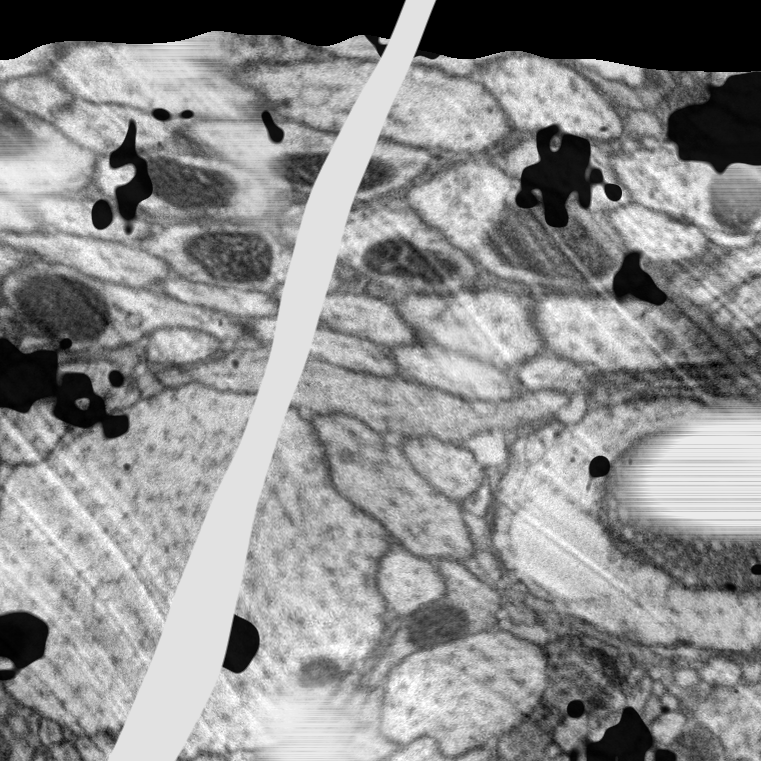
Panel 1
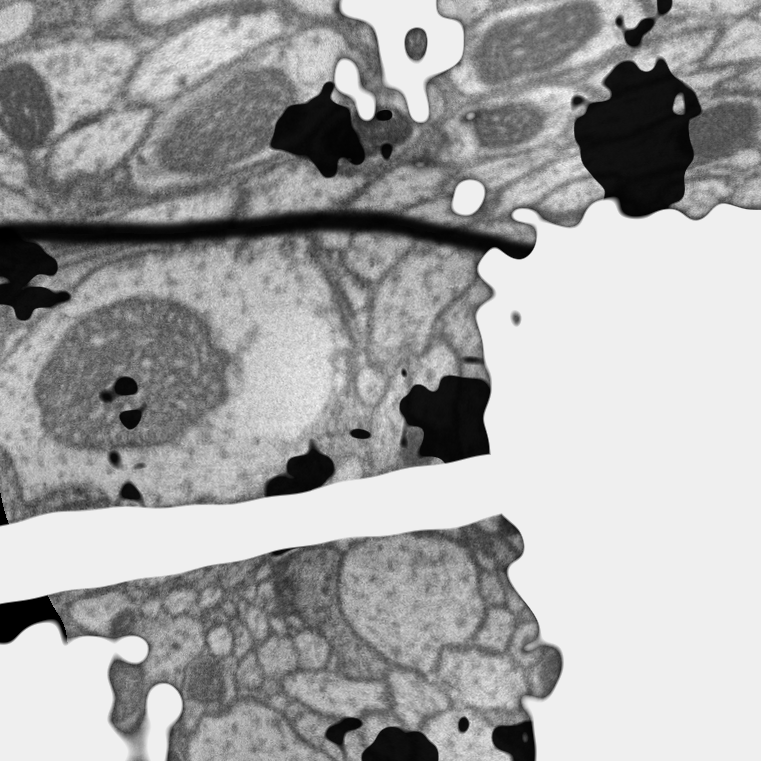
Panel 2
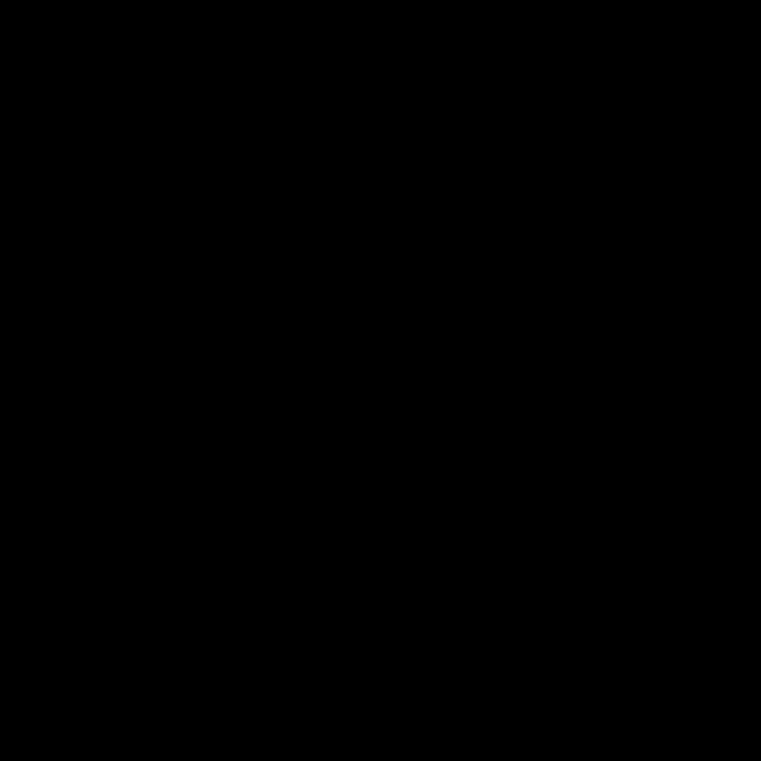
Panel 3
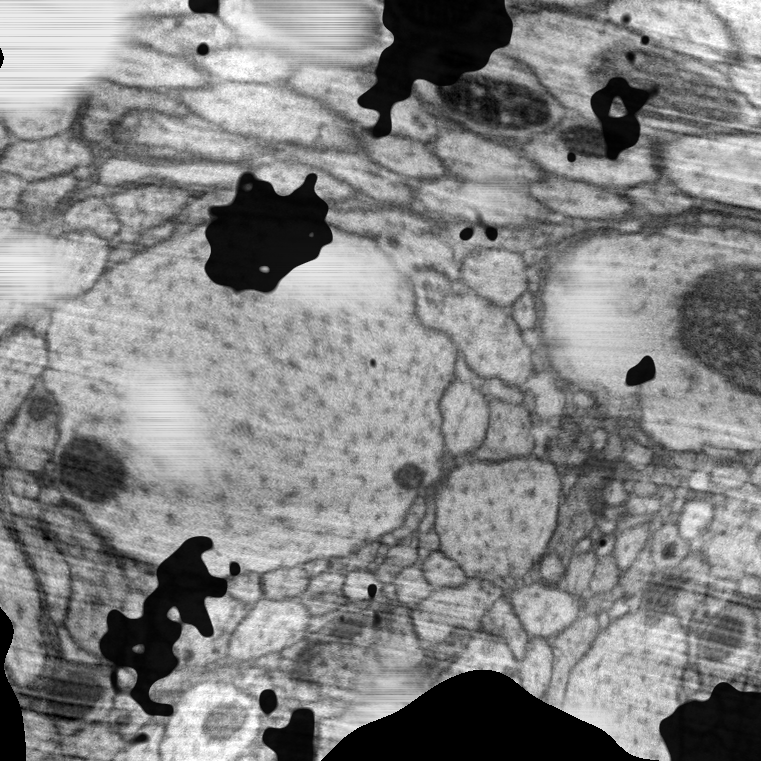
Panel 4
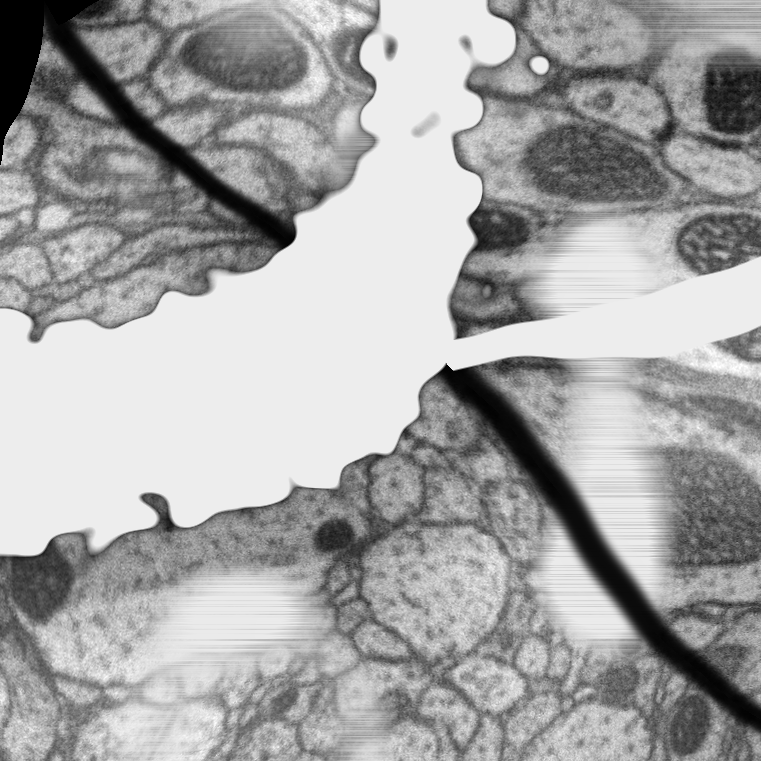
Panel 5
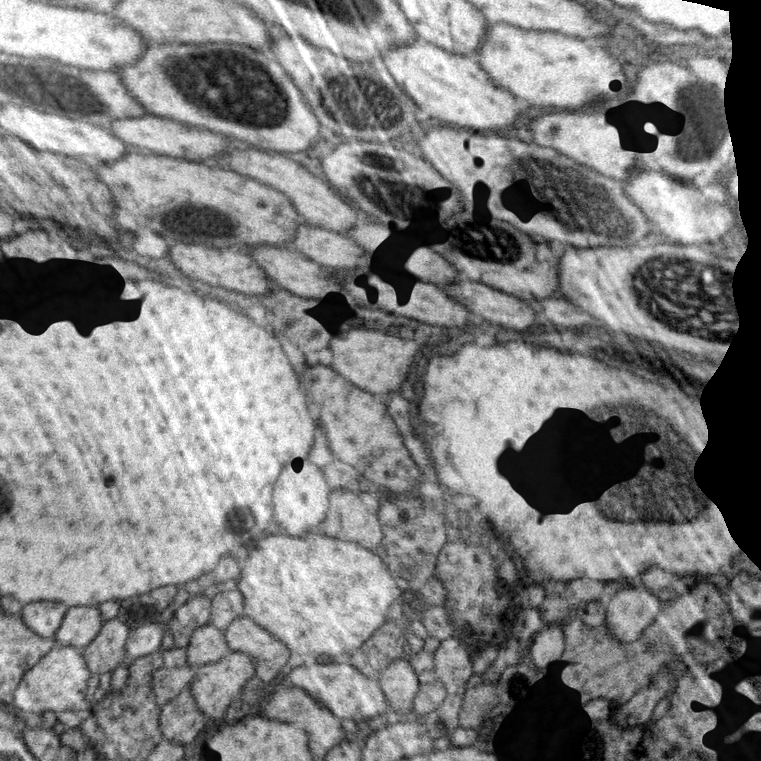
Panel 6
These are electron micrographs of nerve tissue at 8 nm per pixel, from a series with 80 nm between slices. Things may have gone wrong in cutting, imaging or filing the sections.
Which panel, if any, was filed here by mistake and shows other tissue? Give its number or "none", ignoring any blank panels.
none

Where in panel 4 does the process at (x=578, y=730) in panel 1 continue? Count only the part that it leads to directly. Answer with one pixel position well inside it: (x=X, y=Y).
(x=578, y=577)

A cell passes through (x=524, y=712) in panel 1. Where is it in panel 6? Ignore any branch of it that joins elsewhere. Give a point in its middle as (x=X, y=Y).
(x=310, y=594)

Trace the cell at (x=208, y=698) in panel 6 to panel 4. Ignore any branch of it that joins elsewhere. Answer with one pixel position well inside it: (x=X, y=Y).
(x=433, y=620)

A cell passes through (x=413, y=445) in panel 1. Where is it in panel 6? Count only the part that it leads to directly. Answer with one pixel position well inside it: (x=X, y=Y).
(x=373, y=359)

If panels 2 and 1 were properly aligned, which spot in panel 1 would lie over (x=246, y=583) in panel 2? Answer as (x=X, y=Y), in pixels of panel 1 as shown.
(x=640, y=670)

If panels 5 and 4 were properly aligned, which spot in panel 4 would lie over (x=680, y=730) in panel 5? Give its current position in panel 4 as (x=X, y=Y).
(x=708, y=644)

